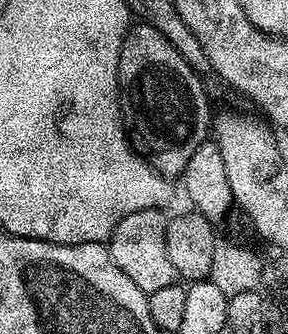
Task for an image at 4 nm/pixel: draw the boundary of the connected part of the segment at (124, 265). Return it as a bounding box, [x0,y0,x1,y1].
[108,210,179,296]

